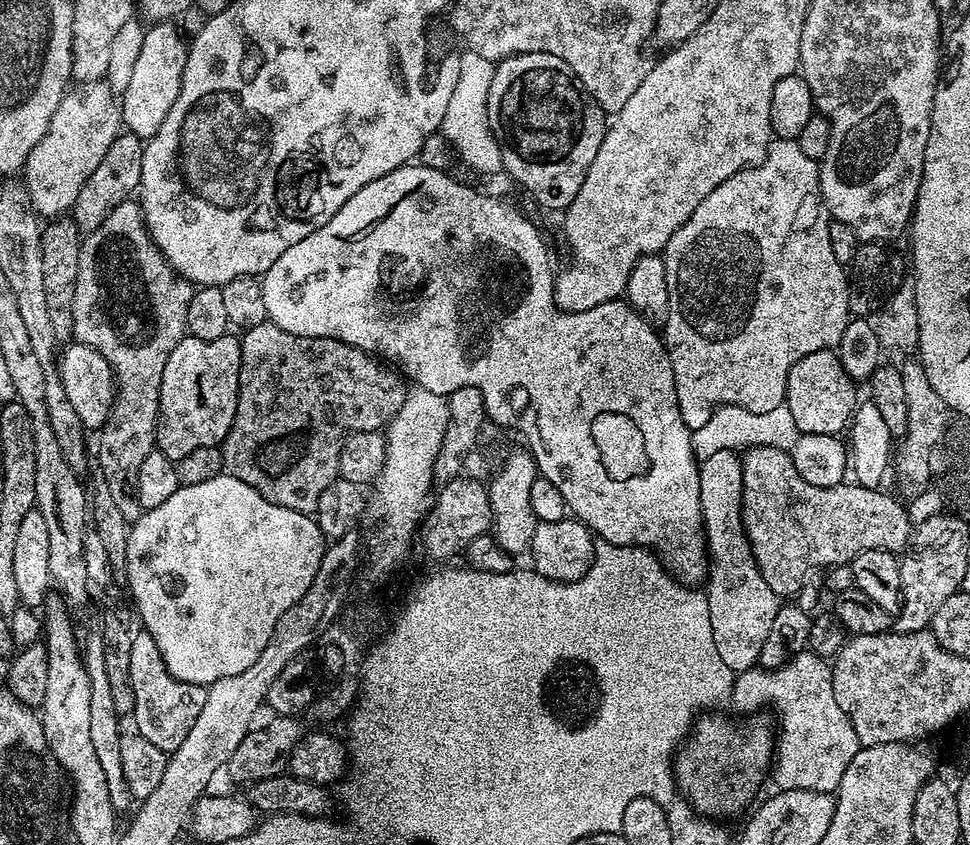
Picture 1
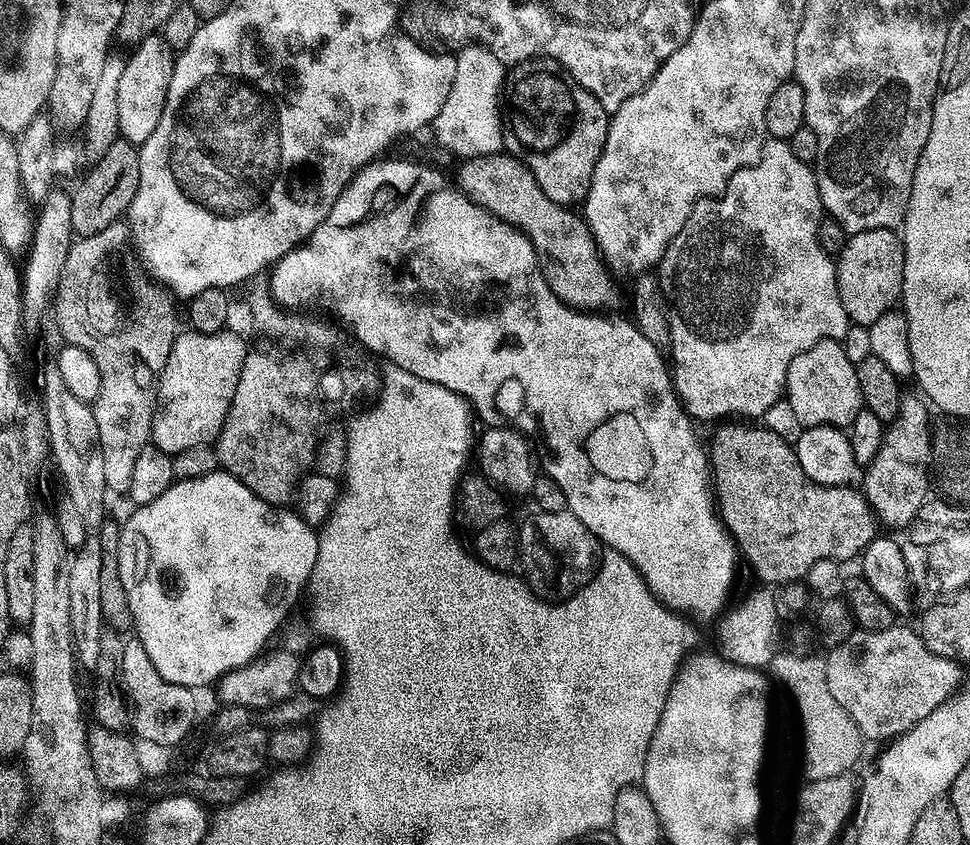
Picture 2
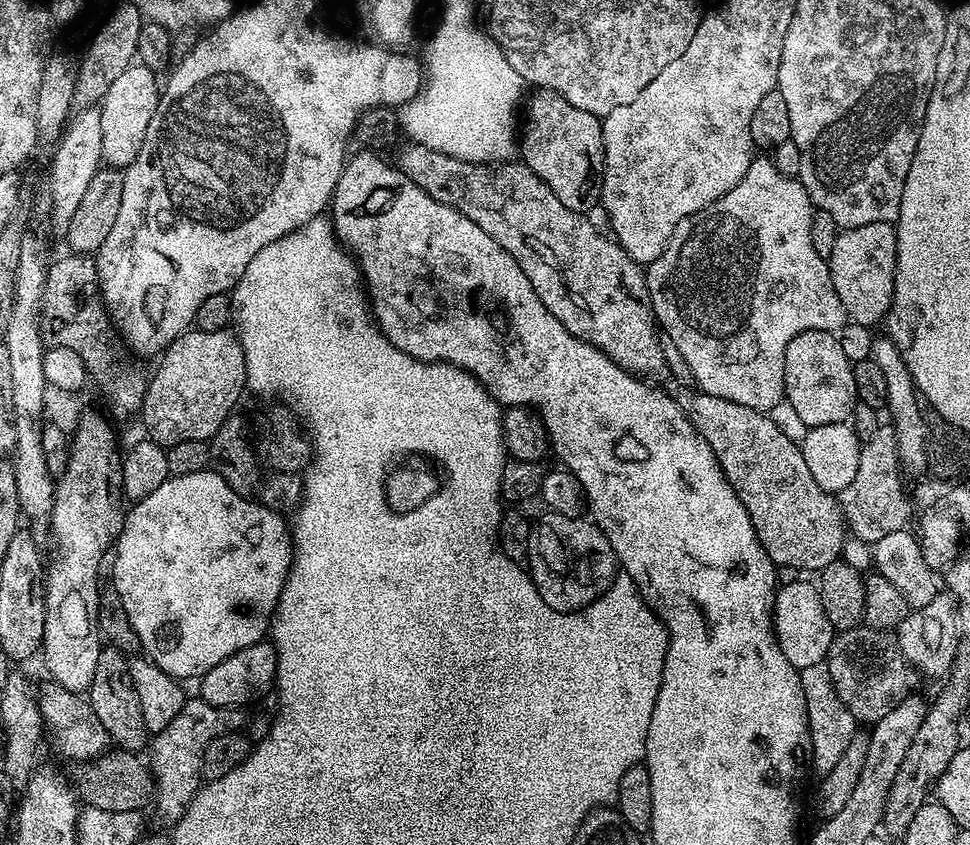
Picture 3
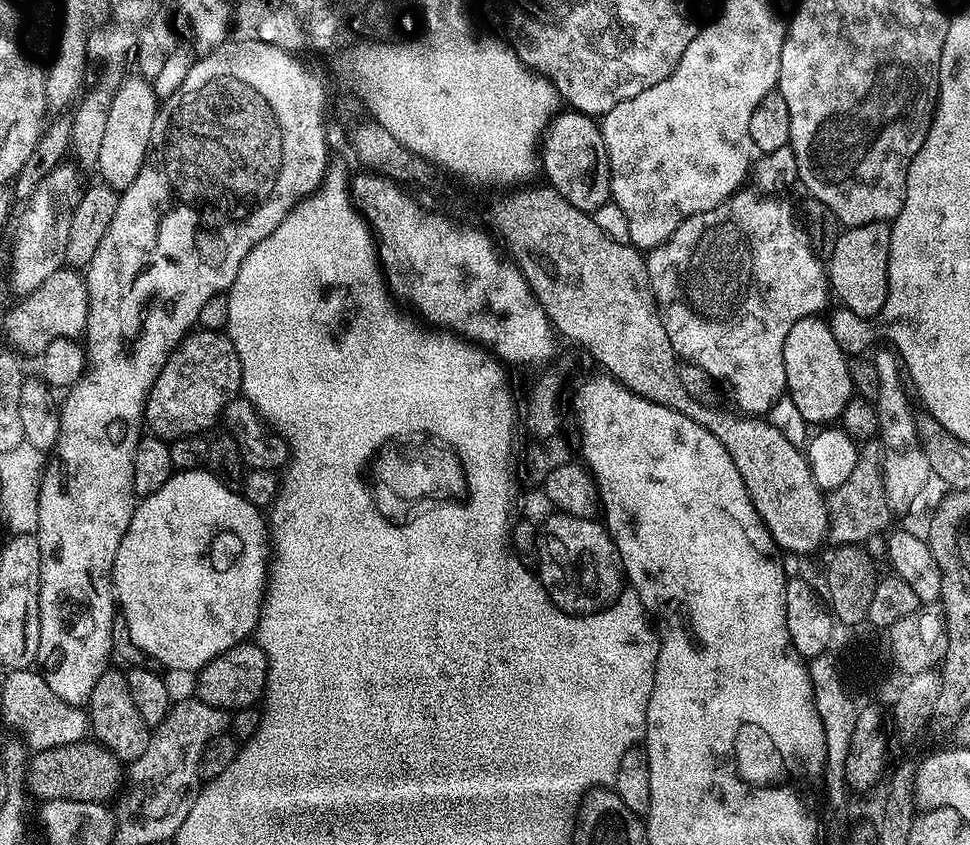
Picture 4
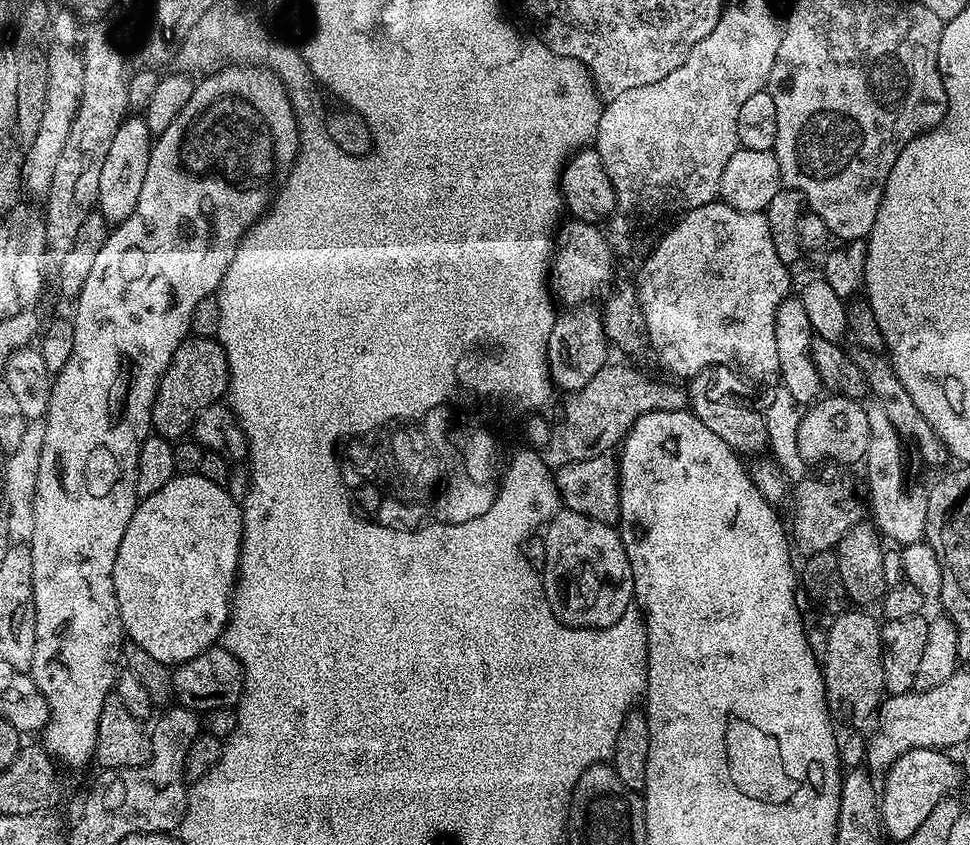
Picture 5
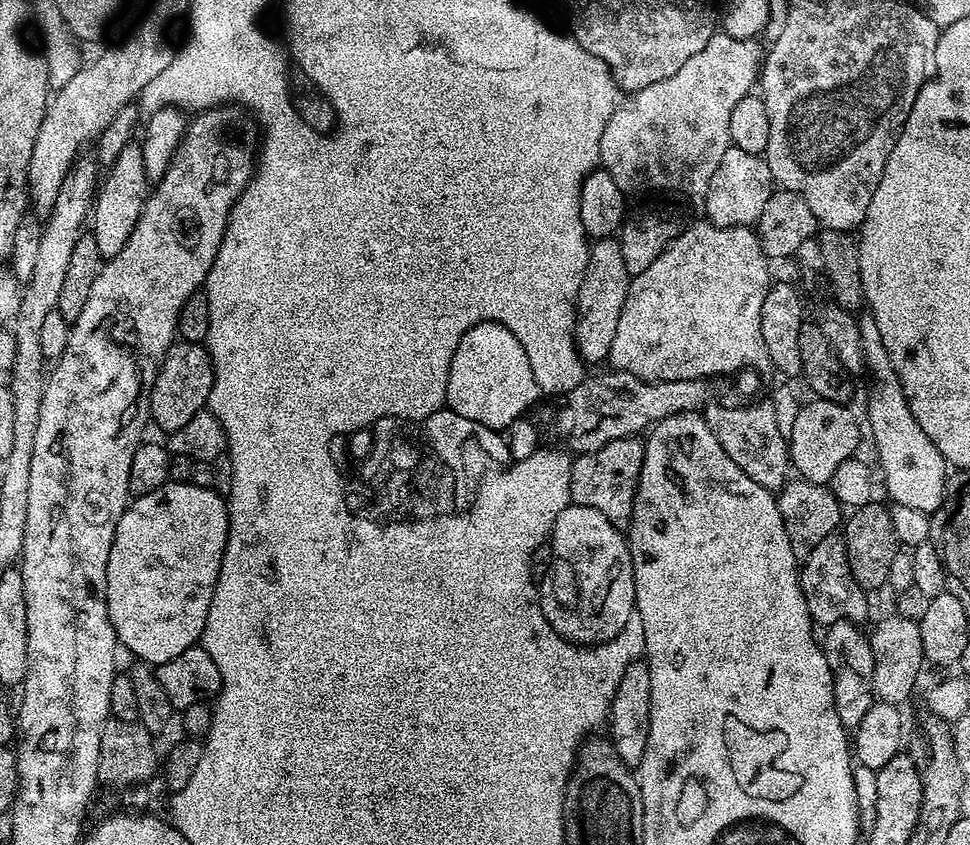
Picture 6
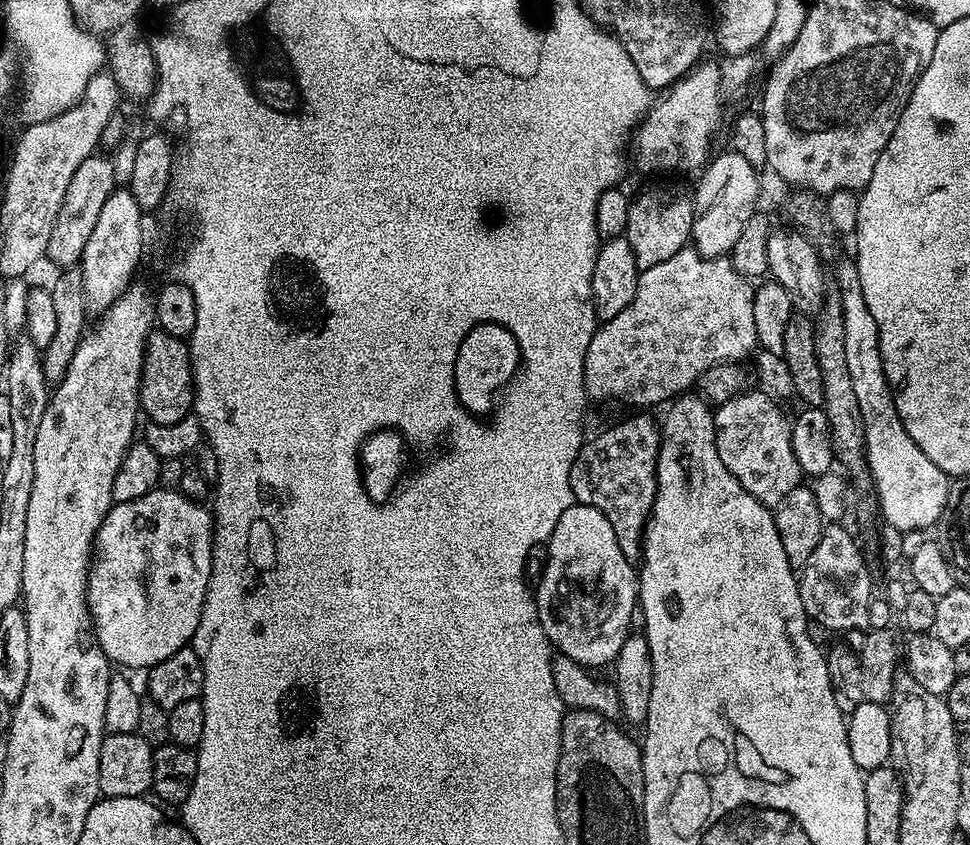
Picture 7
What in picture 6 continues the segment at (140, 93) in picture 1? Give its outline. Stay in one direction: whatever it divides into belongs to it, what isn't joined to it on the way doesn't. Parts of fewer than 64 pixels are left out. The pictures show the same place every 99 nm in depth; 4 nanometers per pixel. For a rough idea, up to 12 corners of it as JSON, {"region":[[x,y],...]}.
{"region":[[139,143],[107,165],[90,234],[101,257],[126,246],[150,195]]}

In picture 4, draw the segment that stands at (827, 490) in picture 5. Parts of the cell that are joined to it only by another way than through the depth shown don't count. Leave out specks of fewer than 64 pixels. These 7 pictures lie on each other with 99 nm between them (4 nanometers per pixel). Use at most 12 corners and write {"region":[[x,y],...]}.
{"region":[[880,446],[859,449],[829,491],[827,539],[863,545],[894,515]]}

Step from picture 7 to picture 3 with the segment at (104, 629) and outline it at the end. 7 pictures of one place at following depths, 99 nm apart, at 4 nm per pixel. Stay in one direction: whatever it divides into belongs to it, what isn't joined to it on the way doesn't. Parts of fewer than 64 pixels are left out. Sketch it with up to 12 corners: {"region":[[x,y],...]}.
{"region":[[211,470],[135,501],[111,587],[177,681],[269,635],[281,513]]}

